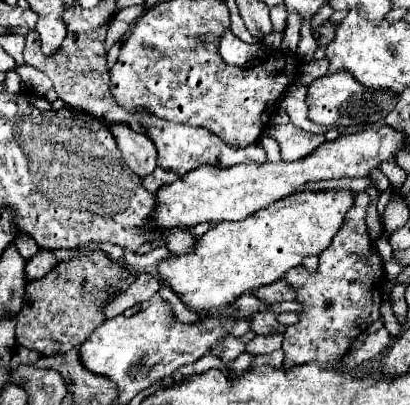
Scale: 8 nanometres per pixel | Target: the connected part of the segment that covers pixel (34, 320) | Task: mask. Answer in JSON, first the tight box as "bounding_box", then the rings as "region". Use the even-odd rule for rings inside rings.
{"bounding_box":[16,251,130,357],"region":[[[98,251],[94,255],[84,255],[84,257],[58,263],[42,281],[28,281],[24,307],[16,315],[16,321],[18,321],[16,335],[18,335],[20,345],[40,351],[46,357],[56,355],[56,353],[68,353],[70,349],[80,347],[80,343],[84,343],[92,335],[92,331],[106,321],[104,309],[114,299],[114,295],[120,291],[118,285],[126,277],[130,277],[128,269],[124,269],[120,263],[114,263],[106,253]],[[108,287],[112,287],[114,293],[110,293]]]}

